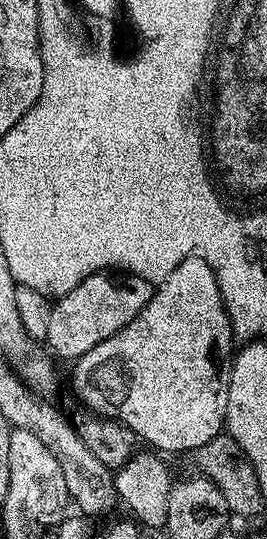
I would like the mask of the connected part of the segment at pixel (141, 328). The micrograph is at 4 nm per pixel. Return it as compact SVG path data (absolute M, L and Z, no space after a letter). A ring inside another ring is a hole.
M183 258L178 265L173 266L167 278L153 289L152 299L148 301L146 308L142 308L142 312L138 312L138 316L134 316L134 320L130 320L130 324L126 324L126 328L122 328L117 334L110 336L110 340L102 340L102 344L94 344L94 348L90 348L90 352L75 359L73 366L76 367L72 370L72 390L80 397L81 407L87 408L94 414L121 422L126 428L133 430L135 437L141 443L142 441L149 442L152 445L149 447L153 451L163 452L165 455L184 454L187 450L188 453L194 452L198 448L202 448L202 444L217 438L225 429L226 400L228 399L226 371L234 357L232 342L234 343L232 320L228 317L227 308L224 307L216 274L210 268L210 264L206 264L204 258Z

